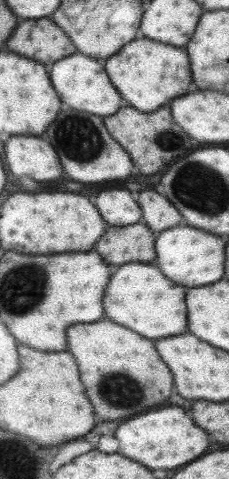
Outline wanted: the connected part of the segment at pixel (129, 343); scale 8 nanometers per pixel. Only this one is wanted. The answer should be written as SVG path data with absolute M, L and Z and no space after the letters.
M110 320L94 324L74 324L66 330L68 352L74 356L86 396L94 414L104 420L118 420L142 414L144 410L162 404L172 394L172 376L158 358L154 344L128 328Z

